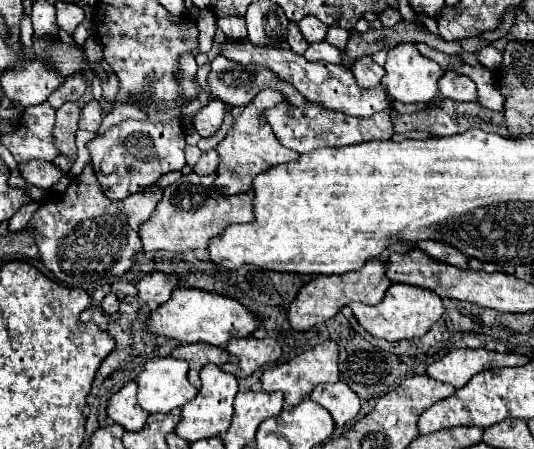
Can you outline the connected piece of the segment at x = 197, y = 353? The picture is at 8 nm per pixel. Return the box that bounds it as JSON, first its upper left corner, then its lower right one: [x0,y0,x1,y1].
[171,343,229,389]

